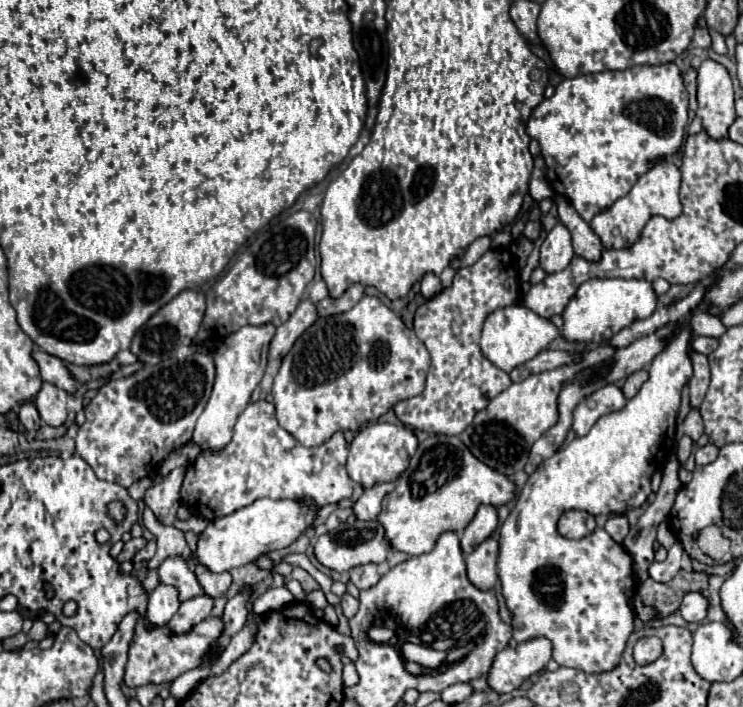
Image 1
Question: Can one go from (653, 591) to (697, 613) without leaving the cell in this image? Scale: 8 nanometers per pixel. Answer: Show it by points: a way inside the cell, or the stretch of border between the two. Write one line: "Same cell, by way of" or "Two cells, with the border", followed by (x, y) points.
Two cells, with the border (679, 609), (683, 596), (685, 596), (687, 592), (695, 591), (702, 593)

